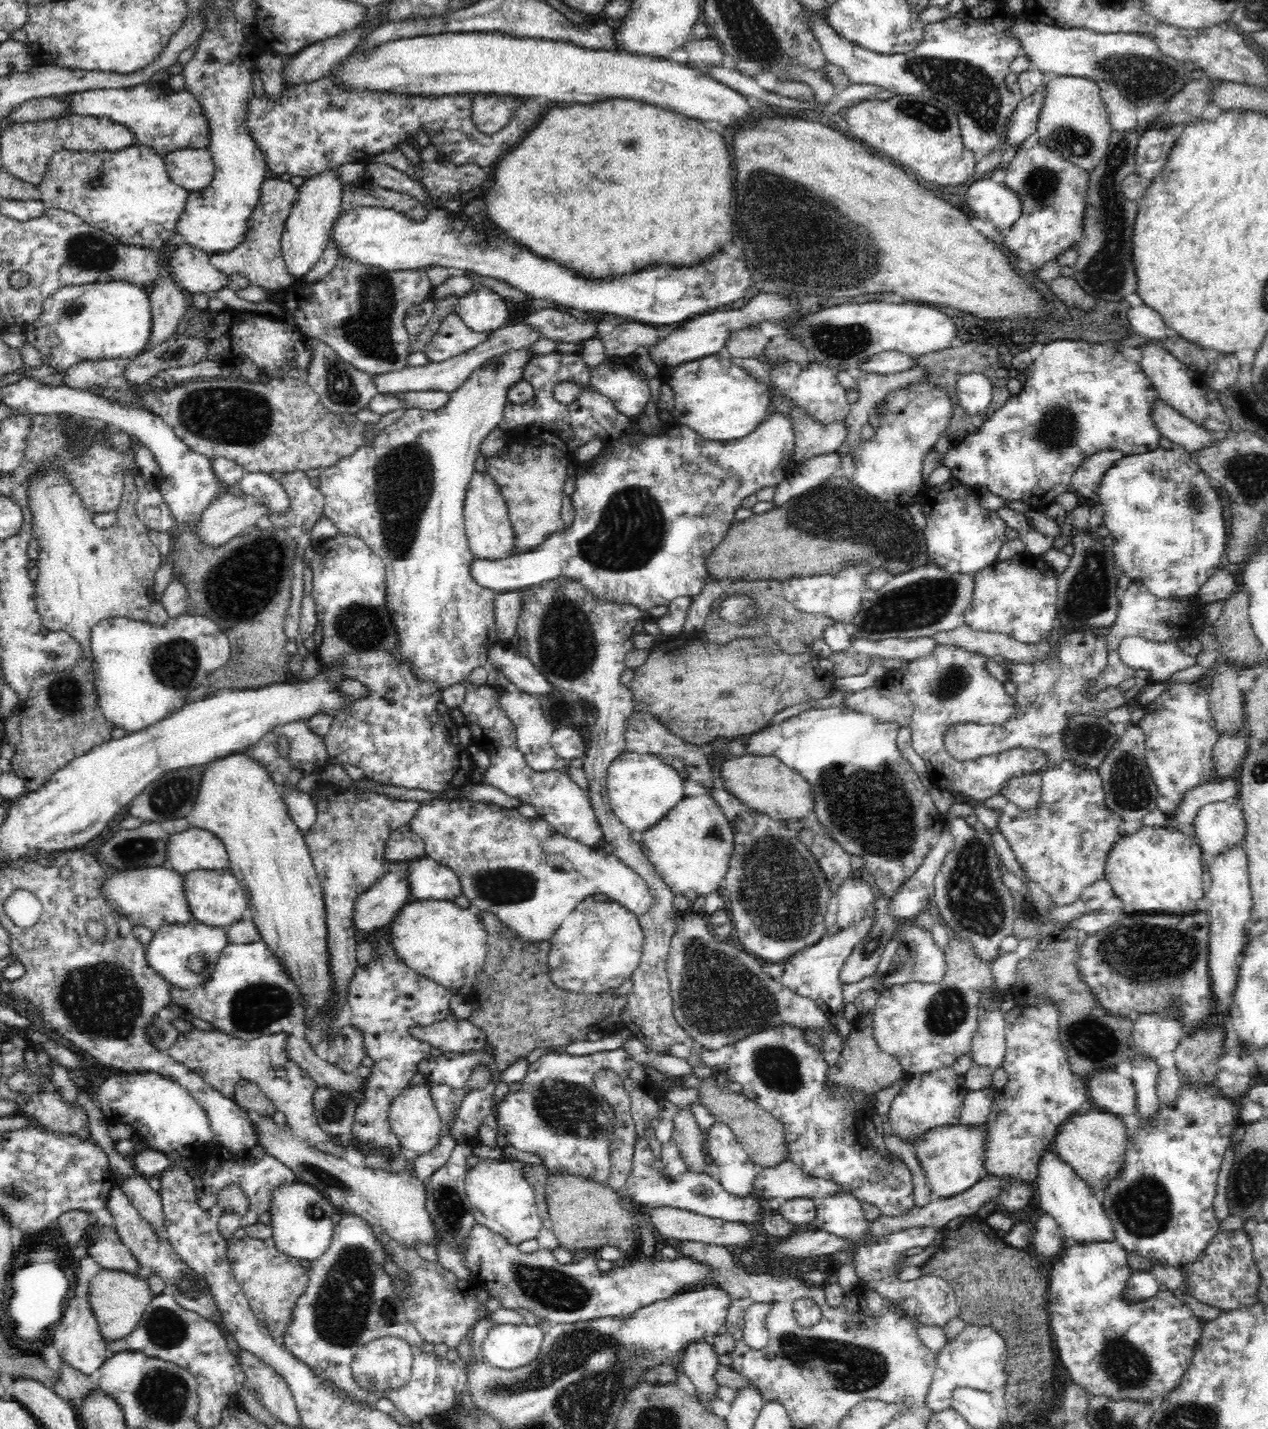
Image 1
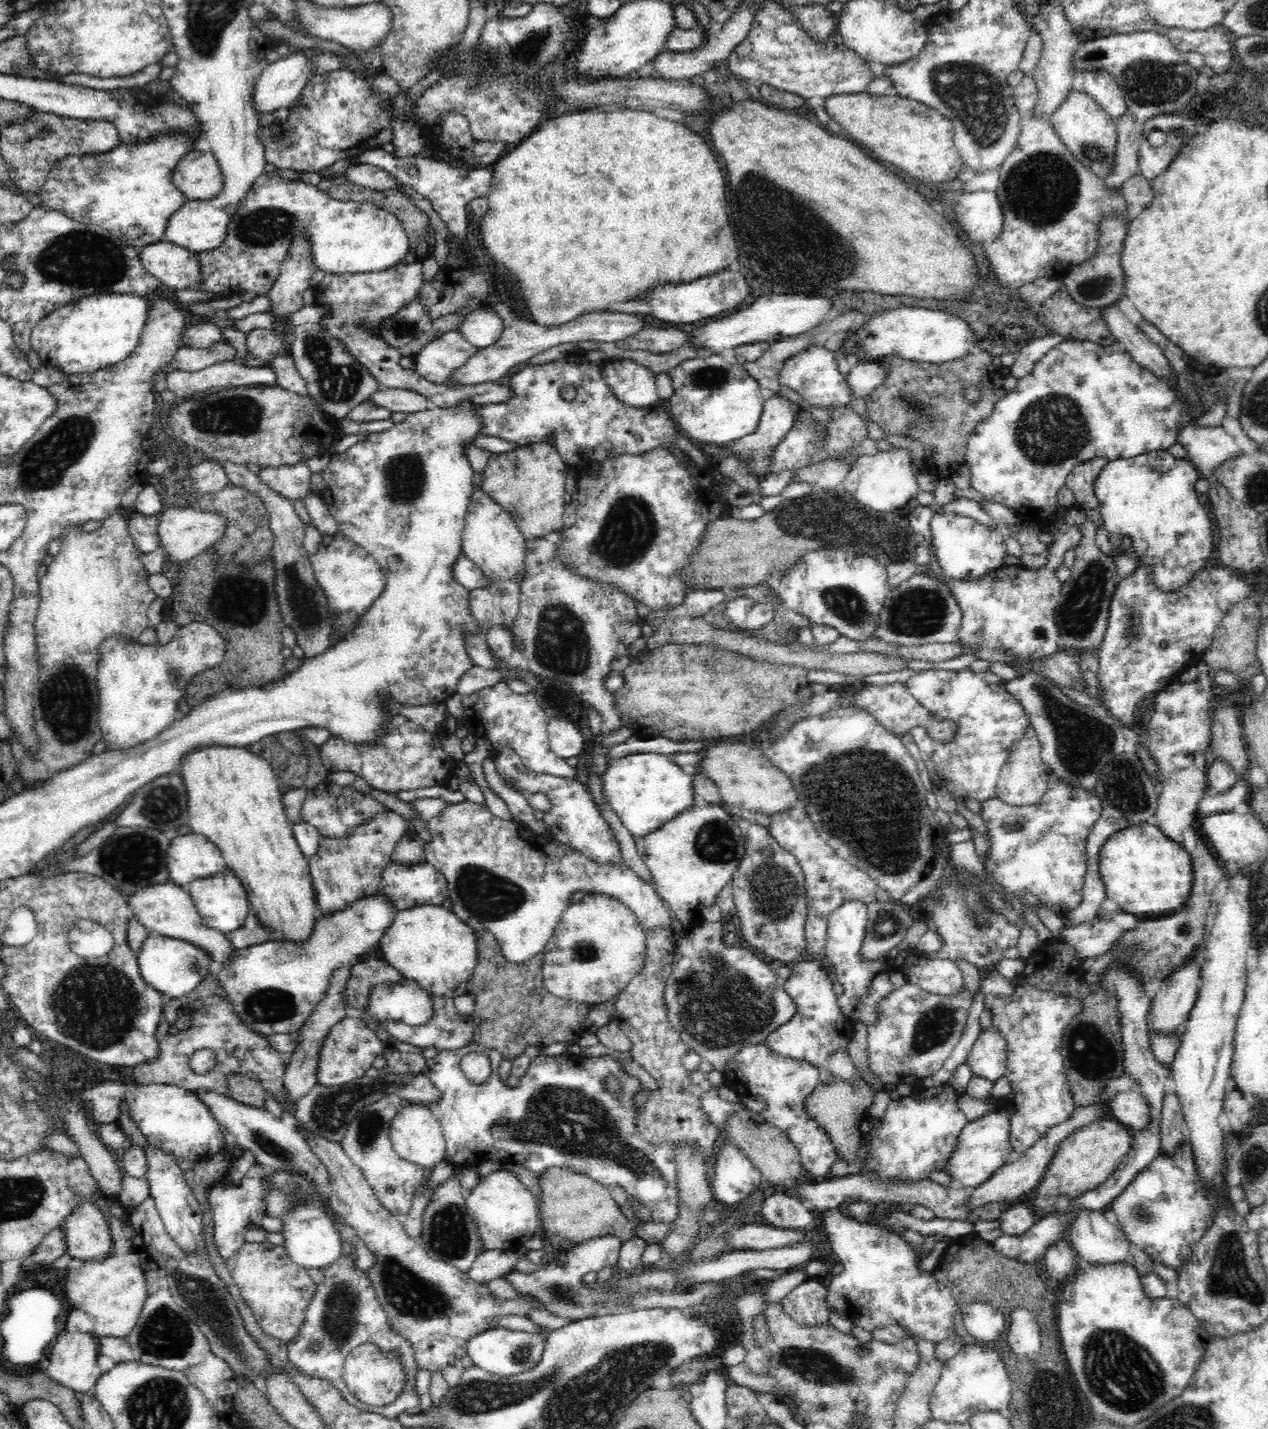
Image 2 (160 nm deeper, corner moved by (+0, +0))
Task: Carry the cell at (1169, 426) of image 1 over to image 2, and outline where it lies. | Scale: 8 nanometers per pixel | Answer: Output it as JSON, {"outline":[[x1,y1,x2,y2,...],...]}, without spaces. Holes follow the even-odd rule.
{"outline":[[1192,422,1178,426,1178,443,1188,451,1188,460,1199,470,1199,476,1212,478,1214,470,1242,450,1222,425,1200,426]]}

